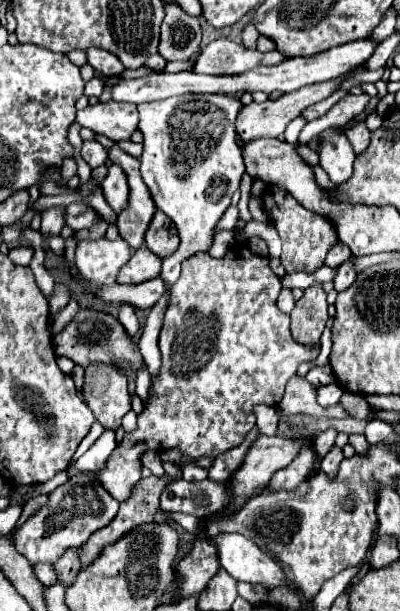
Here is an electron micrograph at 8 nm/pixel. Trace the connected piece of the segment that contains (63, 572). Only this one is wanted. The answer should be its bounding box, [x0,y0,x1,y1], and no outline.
[56,549,80,583]

